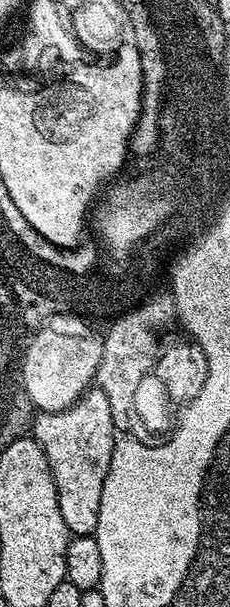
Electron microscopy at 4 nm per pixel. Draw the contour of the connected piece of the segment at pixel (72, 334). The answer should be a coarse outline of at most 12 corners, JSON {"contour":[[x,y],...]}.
{"contour":[[75,319],[23,351],[40,412],[69,409],[95,383],[103,341]]}

